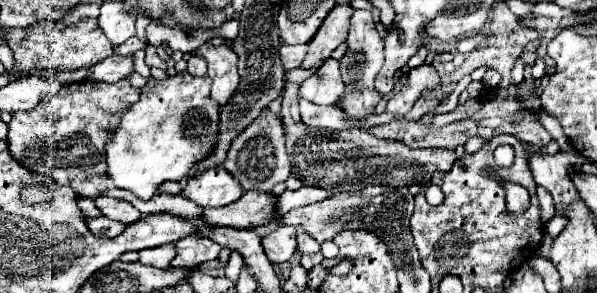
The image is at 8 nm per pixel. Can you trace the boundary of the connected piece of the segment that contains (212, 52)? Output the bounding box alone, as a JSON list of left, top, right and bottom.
[194,46,240,106]

